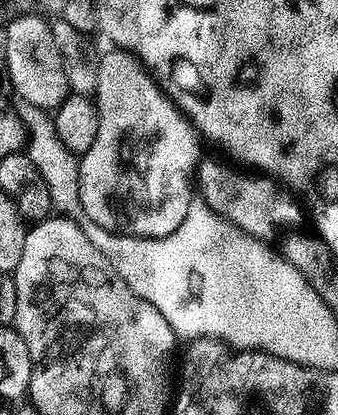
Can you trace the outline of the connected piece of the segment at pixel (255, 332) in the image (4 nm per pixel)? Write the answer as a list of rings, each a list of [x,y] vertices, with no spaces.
[[[28,109],[25,114],[25,125],[27,128],[27,136],[29,141],[26,143],[25,152],[29,156],[29,160],[33,160],[33,164],[41,176],[45,180],[50,190],[51,205],[56,215],[62,216],[70,220],[73,224],[77,224],[77,228],[81,228],[81,232],[85,232],[85,236],[89,236],[89,240],[93,240],[93,244],[102,252],[109,260],[109,264],[113,264],[113,268],[121,276],[121,280],[125,280],[125,284],[129,284],[129,288],[133,288],[133,292],[137,296],[141,296],[145,300],[149,300],[149,304],[153,304],[153,308],[157,308],[157,312],[161,312],[161,316],[165,316],[165,320],[173,328],[173,332],[180,339],[194,340],[197,338],[215,338],[219,342],[226,342],[228,347],[235,350],[263,350],[267,354],[272,354],[278,358],[284,358],[290,362],[297,363],[298,366],[315,366],[315,306],[317,307],[317,299],[315,290],[305,280],[305,276],[301,276],[301,272],[297,272],[297,268],[293,268],[293,264],[289,264],[286,258],[278,249],[270,250],[268,243],[261,238],[254,238],[252,234],[236,226],[230,219],[223,217],[213,207],[204,200],[192,201],[189,212],[185,216],[185,220],[181,220],[181,224],[173,232],[169,232],[169,236],[164,238],[132,238],[130,234],[115,234],[111,230],[101,228],[101,224],[93,224],[93,220],[89,220],[89,216],[85,212],[85,208],[79,199],[79,158],[69,152],[69,148],[65,148],[65,144],[61,144],[61,140],[57,136],[57,128],[55,127],[52,115],[46,110]]]

